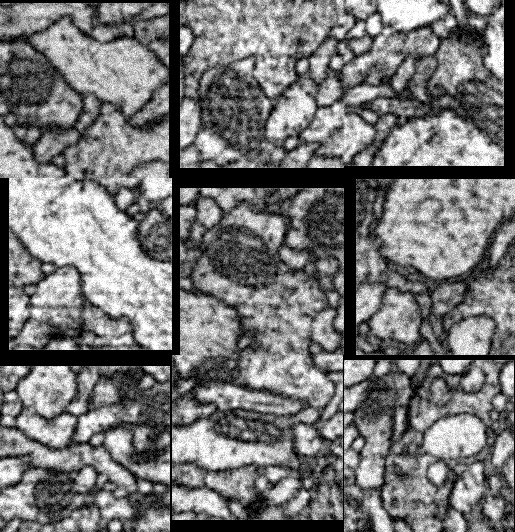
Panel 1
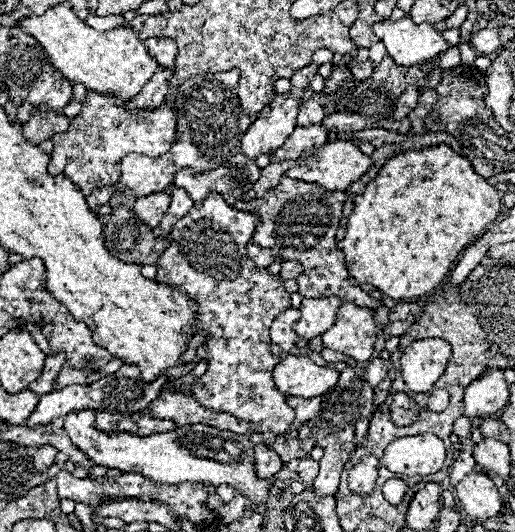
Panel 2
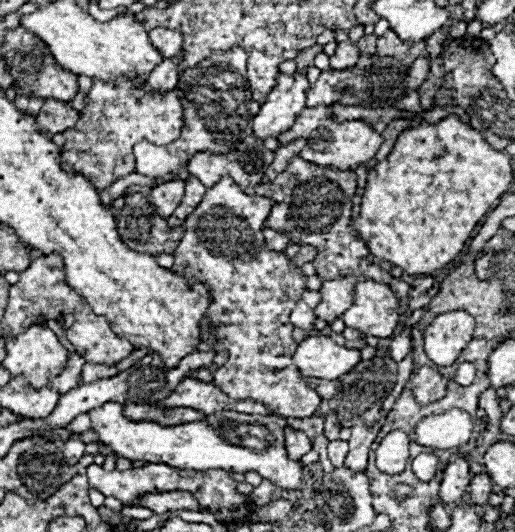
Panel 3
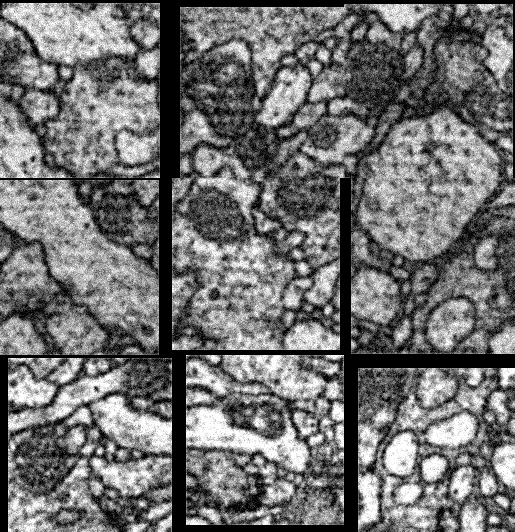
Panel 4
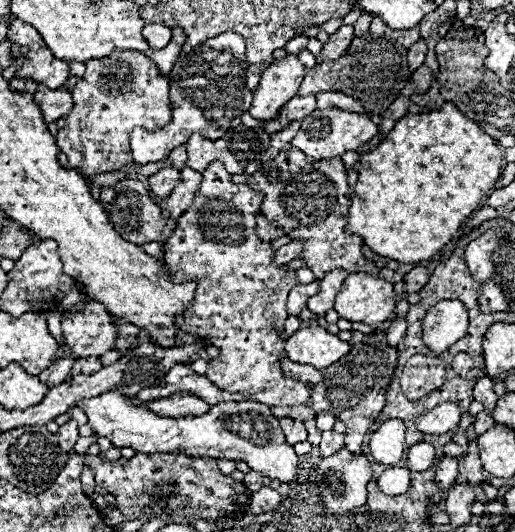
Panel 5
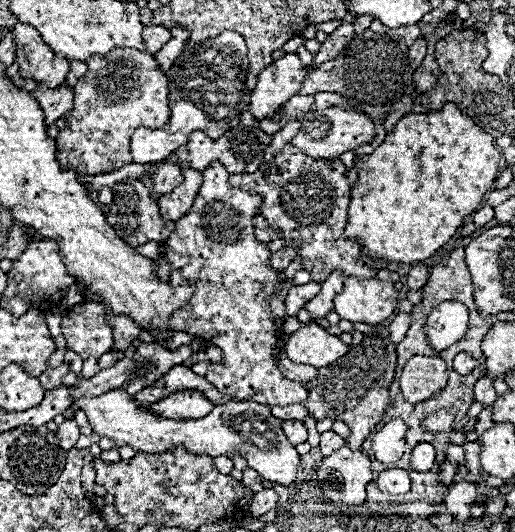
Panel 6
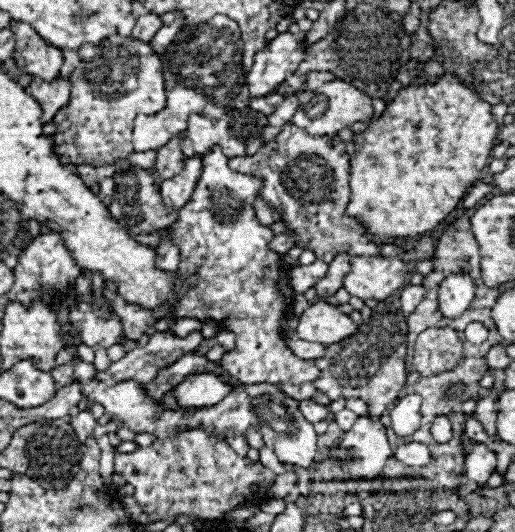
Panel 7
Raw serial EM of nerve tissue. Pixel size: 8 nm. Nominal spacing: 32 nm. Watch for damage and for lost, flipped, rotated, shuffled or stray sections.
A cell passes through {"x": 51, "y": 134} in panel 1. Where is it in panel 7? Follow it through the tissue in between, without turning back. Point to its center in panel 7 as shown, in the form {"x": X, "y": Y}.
{"x": 54, "y": 95}

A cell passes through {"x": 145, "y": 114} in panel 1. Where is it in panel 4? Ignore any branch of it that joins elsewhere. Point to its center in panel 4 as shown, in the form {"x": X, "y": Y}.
{"x": 148, "y": 64}

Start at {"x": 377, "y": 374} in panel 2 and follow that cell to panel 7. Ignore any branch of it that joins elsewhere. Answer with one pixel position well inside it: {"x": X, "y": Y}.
{"x": 414, "y": 294}

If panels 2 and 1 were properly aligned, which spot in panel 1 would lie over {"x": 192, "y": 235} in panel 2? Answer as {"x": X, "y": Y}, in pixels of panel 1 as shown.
{"x": 224, "y": 244}

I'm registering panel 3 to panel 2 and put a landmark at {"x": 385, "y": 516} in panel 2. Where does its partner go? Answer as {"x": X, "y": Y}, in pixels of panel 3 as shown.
{"x": 415, "y": 492}

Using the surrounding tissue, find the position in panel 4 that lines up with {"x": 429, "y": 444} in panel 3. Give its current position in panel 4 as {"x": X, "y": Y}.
{"x": 436, "y": 446}

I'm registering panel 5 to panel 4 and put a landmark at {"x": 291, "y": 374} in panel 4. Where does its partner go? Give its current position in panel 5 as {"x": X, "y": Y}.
{"x": 277, "y": 381}

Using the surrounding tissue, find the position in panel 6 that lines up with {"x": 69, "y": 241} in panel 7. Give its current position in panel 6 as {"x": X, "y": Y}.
{"x": 64, "y": 248}

